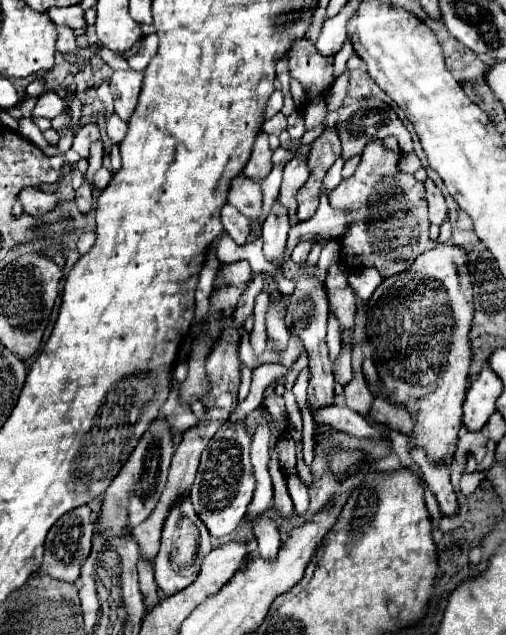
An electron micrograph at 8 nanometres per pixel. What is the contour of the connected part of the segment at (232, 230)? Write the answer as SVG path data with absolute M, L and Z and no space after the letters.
M225 204L221 210L221 220L225 226L225 232L237 242L237 244L245 244L249 234L251 234L251 220L245 218L237 208Z

